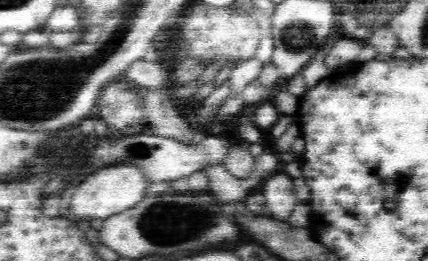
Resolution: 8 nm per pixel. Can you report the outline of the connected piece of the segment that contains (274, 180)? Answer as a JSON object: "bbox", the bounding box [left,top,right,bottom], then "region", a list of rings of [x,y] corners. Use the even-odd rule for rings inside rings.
{"bbox":[259,173,297,221],"region":[[[273,173],[267,177],[263,188],[259,193],[267,200],[271,215],[275,220],[285,221],[297,205],[295,197],[295,185],[293,178],[283,173]]]}

